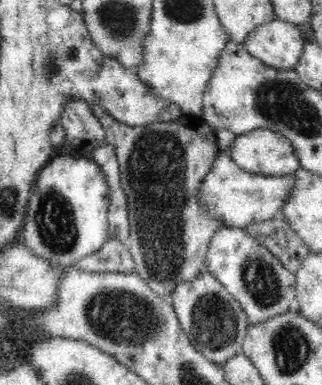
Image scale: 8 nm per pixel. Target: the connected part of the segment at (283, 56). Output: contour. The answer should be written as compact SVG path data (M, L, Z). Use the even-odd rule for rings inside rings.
M275 18L255 27L242 44L263 63L293 70L303 53L304 40L299 25Z

